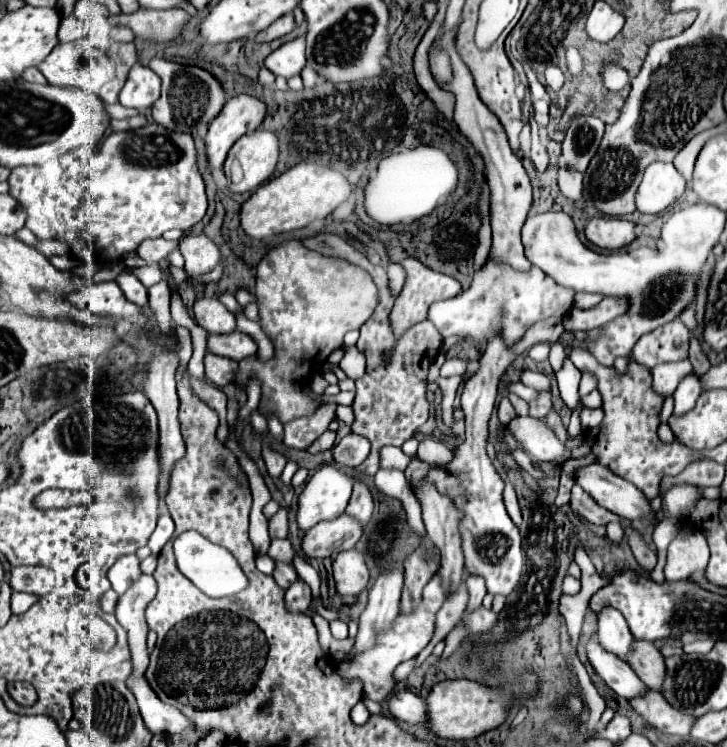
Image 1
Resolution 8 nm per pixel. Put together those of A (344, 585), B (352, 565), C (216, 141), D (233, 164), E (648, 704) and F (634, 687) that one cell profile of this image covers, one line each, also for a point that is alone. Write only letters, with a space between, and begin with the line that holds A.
A B
C
D
E
F

